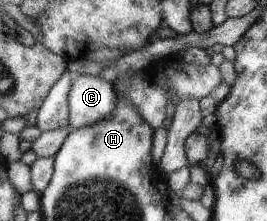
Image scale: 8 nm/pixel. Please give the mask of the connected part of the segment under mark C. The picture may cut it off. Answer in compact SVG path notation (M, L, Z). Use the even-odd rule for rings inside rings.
M79 68L68 94L69 126L78 129L110 117L116 98L112 83L99 75L86 75Z

